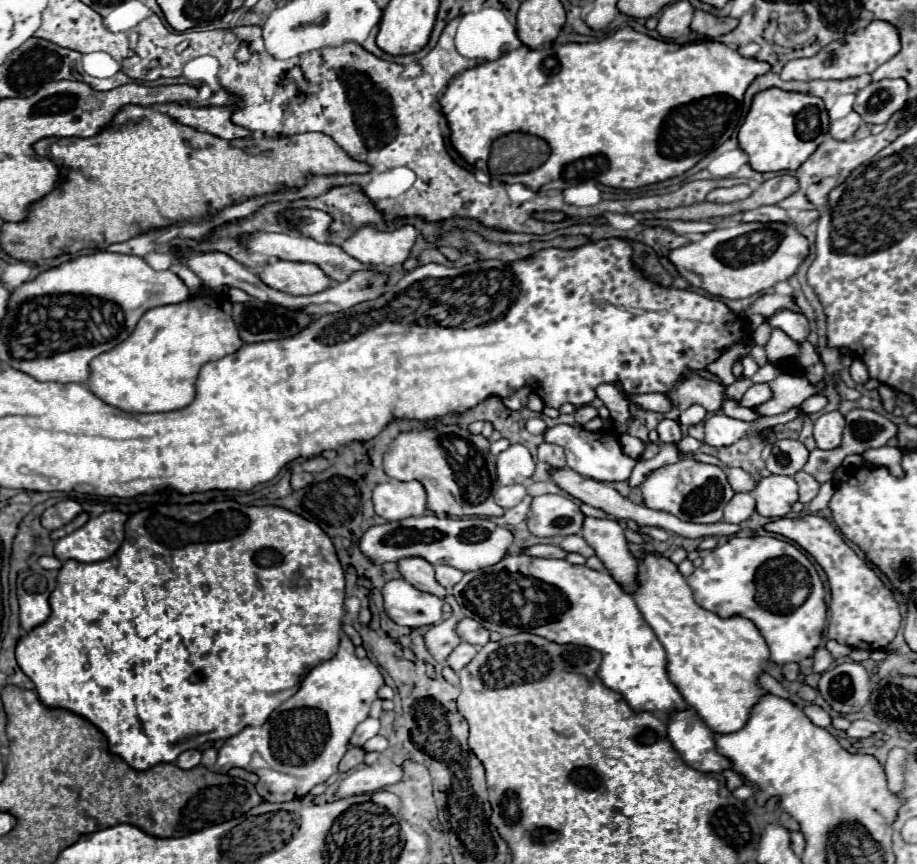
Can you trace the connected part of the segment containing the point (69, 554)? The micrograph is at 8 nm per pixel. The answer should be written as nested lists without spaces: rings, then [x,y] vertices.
[[[119,510],[103,512],[97,518],[91,518],[85,526],[67,534],[55,544],[55,556],[77,562],[99,562],[113,556],[123,542],[123,526],[127,514]]]

